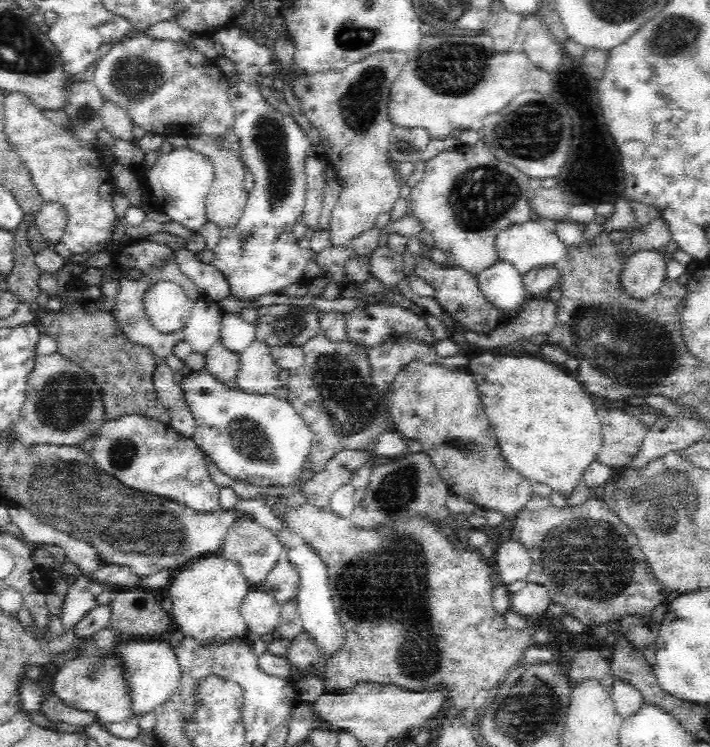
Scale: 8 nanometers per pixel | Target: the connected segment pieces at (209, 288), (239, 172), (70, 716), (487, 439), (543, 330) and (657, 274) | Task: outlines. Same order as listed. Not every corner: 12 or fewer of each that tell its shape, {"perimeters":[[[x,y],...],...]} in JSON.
{"perimeters":[[[188,248],[174,260],[200,294],[212,302],[230,296],[230,284],[214,264],[202,264]],[[198,134],[188,148],[214,166],[208,222],[240,222],[248,192],[244,162],[224,140]],[[56,696],[44,698],[40,714],[54,724],[84,728],[94,714],[70,708]],[[410,362],[388,388],[450,494],[516,518],[532,498],[468,372]],[[530,298],[518,318],[488,334],[466,332],[482,348],[518,346],[556,326],[556,304]],[[660,250],[628,256],[620,284],[630,298],[650,298],[666,282]]]}

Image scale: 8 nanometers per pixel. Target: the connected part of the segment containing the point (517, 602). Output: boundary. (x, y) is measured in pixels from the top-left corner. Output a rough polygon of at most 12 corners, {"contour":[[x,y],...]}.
{"contour":[[528,584],[510,596],[518,616],[544,614],[552,602],[540,584]]}

